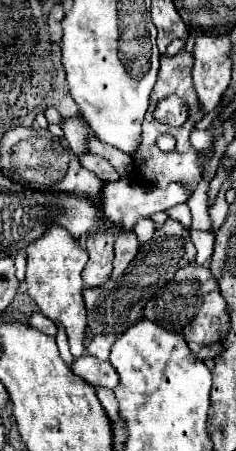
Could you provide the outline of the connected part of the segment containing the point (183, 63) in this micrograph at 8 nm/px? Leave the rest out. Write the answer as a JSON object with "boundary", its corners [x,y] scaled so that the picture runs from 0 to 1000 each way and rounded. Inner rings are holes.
{"boundary":[[[758,113],[750,122],[682,122],[682,157],[657,197],[699,197],[699,211],[750,211],[775,224],[835,224],[835,206],[809,175],[818,153],[818,118]]]}

